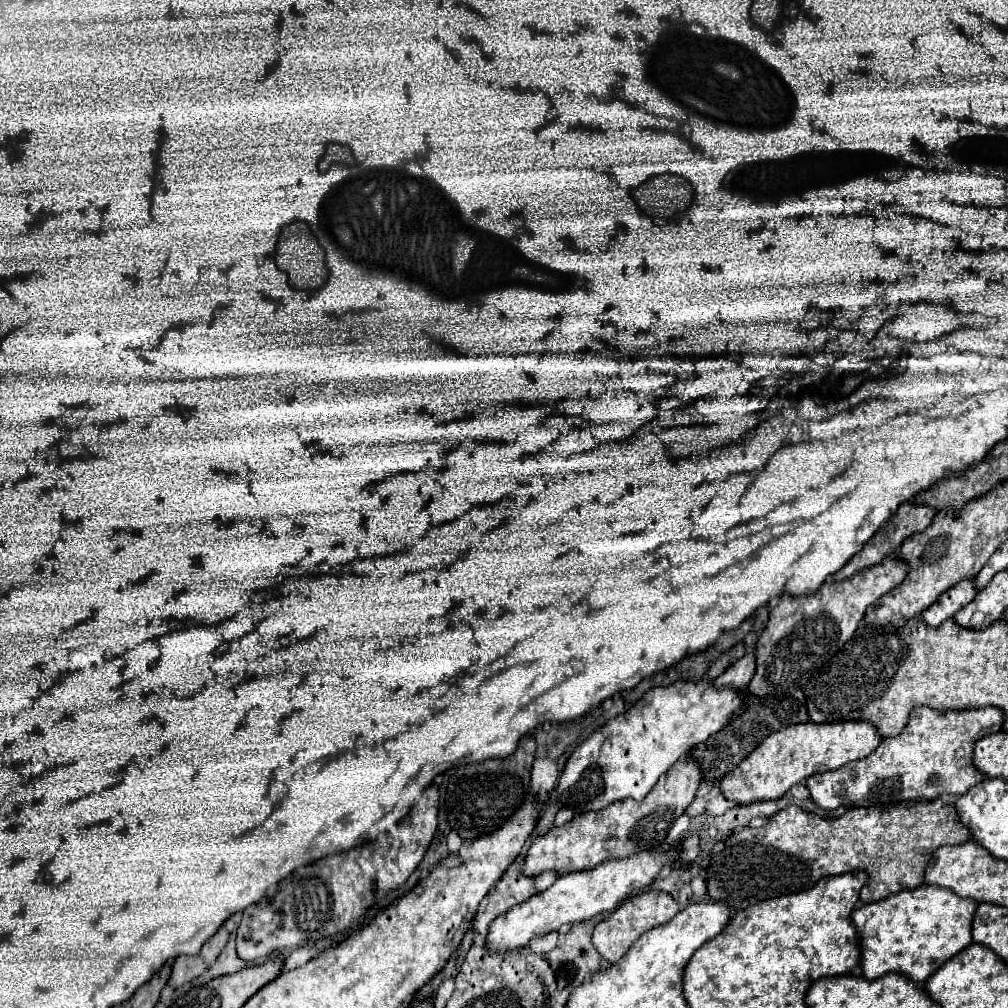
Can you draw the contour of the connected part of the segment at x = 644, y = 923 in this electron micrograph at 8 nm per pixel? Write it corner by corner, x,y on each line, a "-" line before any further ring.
649,890
649,892
643,892
639,896
633,896
629,900
625,900
617,910
613,910
605,920
601,920
595,930
593,930
593,944
597,948
597,952
609,960
611,964
613,962
619,962
627,950
631,948
631,944
647,930
651,930
653,926
661,926
665,922
669,922
677,912
681,910
681,904
675,902
671,898
671,894
667,892
661,892
661,890

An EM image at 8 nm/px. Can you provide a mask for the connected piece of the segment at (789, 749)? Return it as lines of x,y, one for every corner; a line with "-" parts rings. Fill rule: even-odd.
839,722
839,724
795,724
785,730
769,734
737,768
721,780
721,794
727,800
753,804
759,800
777,800
793,784
803,784
809,776
841,768
853,760
867,758
881,738
873,724
867,722

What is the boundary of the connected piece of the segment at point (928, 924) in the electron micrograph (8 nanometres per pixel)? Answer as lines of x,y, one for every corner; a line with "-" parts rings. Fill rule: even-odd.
927,884
855,908
851,920
859,936
863,978
875,980
887,972
897,972
915,984
923,984
943,962
971,944
971,920
975,908
977,902

